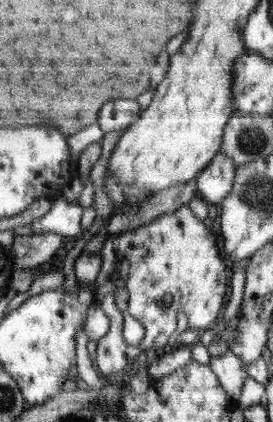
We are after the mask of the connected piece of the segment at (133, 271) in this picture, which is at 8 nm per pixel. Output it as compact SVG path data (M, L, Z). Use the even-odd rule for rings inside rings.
M187 204L182 205L174 212L169 212L168 214L159 216L150 224L143 224L143 226L139 226L138 228L131 228L126 232L121 232L121 234L117 234L116 236L110 236L110 238L105 240L103 249L100 252L102 264L96 278L97 287L99 288L99 295L101 296L97 306L100 306L99 303L102 301L102 308L108 313L108 316L110 316L110 304L112 304L112 300L115 300L116 291L119 288L125 288L130 293L130 302L129 307L126 310L126 314L132 315L134 318L136 318L136 320L138 320L138 322L141 322L144 325L144 328L146 328L146 338L144 338L144 342L141 342L138 346L126 346L126 340L124 340L124 334L122 334L124 324L123 326L114 326L114 328L112 328L112 330L110 330L110 332L96 345L94 368L101 376L122 372L122 370L130 368L132 364L142 363L147 357L167 350L168 344L170 344L170 340L172 340L172 336L178 332L178 310L180 309L186 314L188 318L188 328L190 329L195 328L198 330L207 330L209 328L213 328L220 321L229 294L228 277L230 277L230 275L228 275L228 270L230 269L231 264L227 258L222 258L222 256L220 256L220 250L218 250L218 246L216 246L216 244L218 244L216 234L214 234L212 229L205 221L199 220L196 217L196 214L190 210ZM168 294L173 296L172 304L165 308L164 297Z

